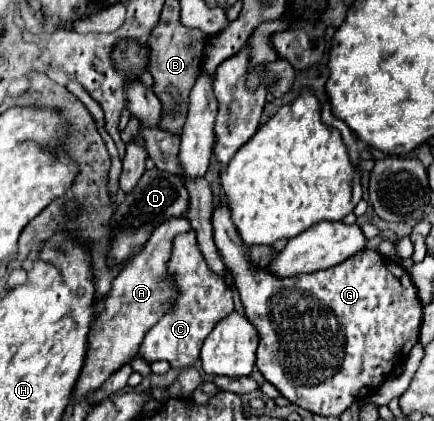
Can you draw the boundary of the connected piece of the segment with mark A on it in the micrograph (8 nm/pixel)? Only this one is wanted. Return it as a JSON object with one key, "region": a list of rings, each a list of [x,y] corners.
{"region":[[[183,217],[167,219],[165,223],[161,223],[147,245],[115,277],[111,291],[105,295],[103,311],[95,317],[87,335],[89,343],[85,363],[73,389],[75,401],[83,401],[89,393],[97,391],[105,383],[105,379],[109,379],[119,367],[131,363],[143,343],[145,333],[165,315],[165,311],[177,297],[171,281],[167,279],[167,259],[171,255],[173,237],[187,231],[189,227],[189,221]]]}

